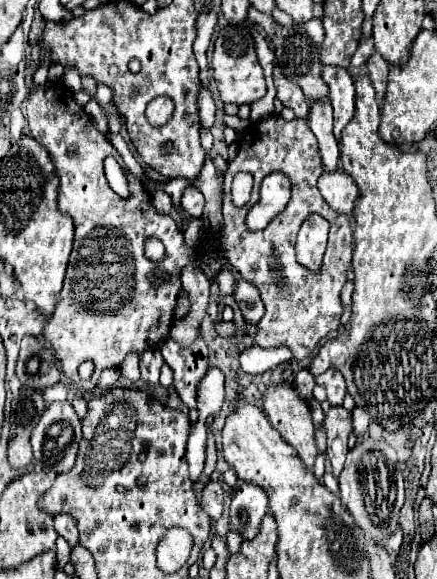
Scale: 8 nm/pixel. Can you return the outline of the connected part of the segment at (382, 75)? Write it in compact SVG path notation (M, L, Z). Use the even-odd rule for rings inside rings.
M374 53L374 55L368 59L366 67L368 67L368 77L370 77L370 81L372 81L374 89L376 89L376 101L378 101L380 107L382 107L384 93L386 93L386 81L388 81L388 69L390 69L390 65L380 57L380 53Z

